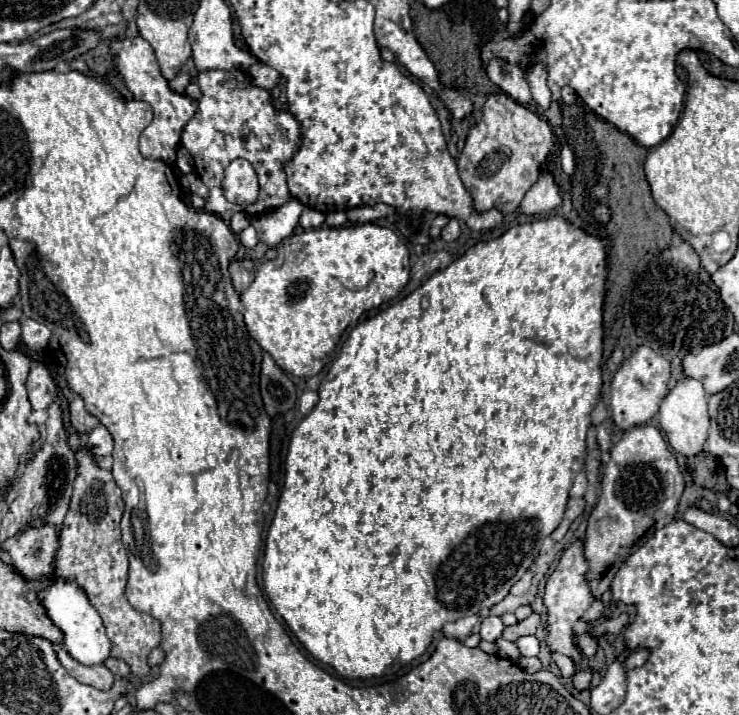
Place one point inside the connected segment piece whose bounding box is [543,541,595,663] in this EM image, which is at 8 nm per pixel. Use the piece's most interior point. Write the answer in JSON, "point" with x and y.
{"point":[566,588]}

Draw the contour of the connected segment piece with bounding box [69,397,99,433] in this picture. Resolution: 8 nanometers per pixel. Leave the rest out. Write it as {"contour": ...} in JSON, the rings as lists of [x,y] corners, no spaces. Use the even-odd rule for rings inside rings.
{"contour":[[[75,397],[75,399],[71,401],[69,409],[71,409],[71,423],[73,423],[73,427],[75,427],[79,433],[89,433],[95,425],[99,425],[99,419],[97,419],[95,415],[87,413],[85,403],[83,403],[81,397]]]}

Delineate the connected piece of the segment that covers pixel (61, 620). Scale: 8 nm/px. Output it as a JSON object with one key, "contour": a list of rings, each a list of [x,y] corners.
{"contour":[[[51,575],[51,579],[53,579],[53,585],[47,591],[43,591],[39,597],[41,597],[41,603],[47,609],[47,615],[51,617],[51,621],[53,621],[53,617],[57,617],[57,625],[65,633],[63,647],[67,649],[67,653],[75,661],[79,661],[79,663],[83,663],[87,667],[103,665],[105,659],[109,657],[111,641],[105,635],[105,627],[101,623],[99,613],[93,609],[87,595],[77,585],[65,583],[65,581],[61,581],[61,579],[53,577],[53,575]]]}

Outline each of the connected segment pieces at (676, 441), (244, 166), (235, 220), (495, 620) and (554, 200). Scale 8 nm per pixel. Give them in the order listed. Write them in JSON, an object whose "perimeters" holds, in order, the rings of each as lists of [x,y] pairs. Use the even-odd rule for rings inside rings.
{"perimeters":[[[[683,377],[675,383],[675,387],[661,401],[659,427],[661,427],[661,431],[665,431],[671,447],[685,457],[693,457],[699,451],[703,451],[703,445],[707,439],[707,429],[709,429],[707,397],[709,395],[705,393],[701,381],[695,381],[693,377]]],[[[235,159],[227,165],[223,175],[223,191],[231,203],[245,206],[257,201],[259,183],[257,173],[249,161]]],[[[235,213],[231,217],[231,229],[235,233],[241,233],[243,229],[247,229],[251,225],[251,217],[247,217],[247,213]]],[[[487,617],[483,623],[481,623],[481,639],[485,641],[497,641],[503,633],[505,625],[501,621],[501,617]]],[[[543,171],[539,181],[527,191],[523,203],[521,203],[521,213],[525,215],[541,215],[541,213],[551,213],[557,207],[563,205],[563,199],[555,187],[555,181],[549,171]]]]}

